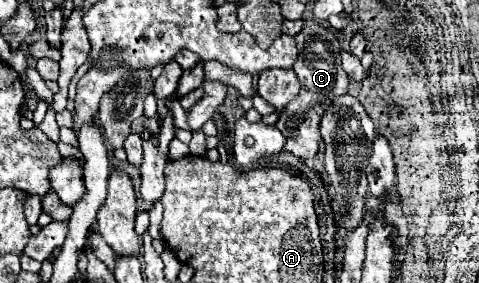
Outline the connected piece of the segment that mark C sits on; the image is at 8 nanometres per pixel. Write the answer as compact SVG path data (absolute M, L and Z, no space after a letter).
M308 16L304 20L304 24L306 24L306 28L296 36L296 42L300 44L300 56L298 56L296 64L292 66L292 70L296 72L296 76L300 80L300 92L294 100L290 100L280 110L276 128L286 138L284 150L302 158L304 162L308 162L308 160L316 160L318 150L320 150L320 142L322 142L322 136L318 130L320 118L332 106L336 96L342 96L348 92L350 80L340 64L340 44L334 36L334 32L322 28L320 22L314 20L312 16Z

